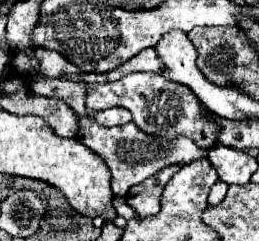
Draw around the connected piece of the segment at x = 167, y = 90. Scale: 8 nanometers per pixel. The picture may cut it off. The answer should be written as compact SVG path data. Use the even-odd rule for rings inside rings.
M130 73L118 81L110 81L104 85L90 83L86 85L86 107L96 111L110 109L110 107L124 107L132 113L132 121L144 133L164 137L164 139L186 135L204 149L210 149L216 145L216 137L220 131L216 123L202 117L198 97L186 85L174 83L156 73Z

